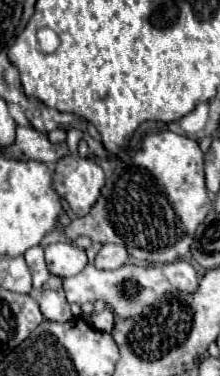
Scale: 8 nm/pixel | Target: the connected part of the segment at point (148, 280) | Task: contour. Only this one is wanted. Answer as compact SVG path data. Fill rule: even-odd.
M174 262L164 264L158 268L144 268L136 264L124 264L118 270L98 270L94 264L88 264L80 274L64 278L62 286L66 292L66 300L72 304L86 304L96 300L106 300L108 306L112 306L116 316L132 318L142 312L144 306L154 304L158 298L162 298L166 292L182 290L182 292L194 292L198 288L200 276L188 262Z

